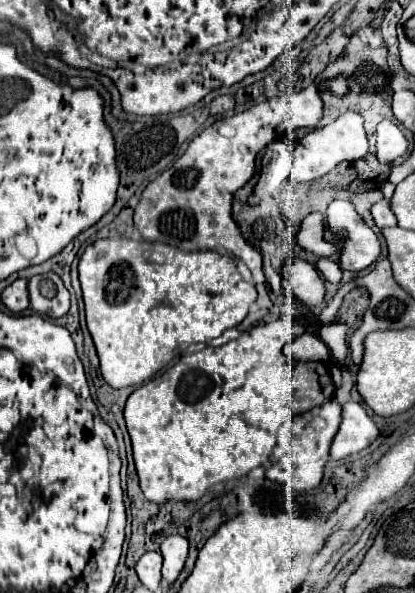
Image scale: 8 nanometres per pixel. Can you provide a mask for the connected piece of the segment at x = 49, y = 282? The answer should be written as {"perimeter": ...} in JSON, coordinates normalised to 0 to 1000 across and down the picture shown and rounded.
{"perimeter":[[[133,460],[84,464],[70,470],[70,501],[75,518],[94,531],[113,531],[123,538],[142,538],[166,528],[166,491],[152,474]]]}

